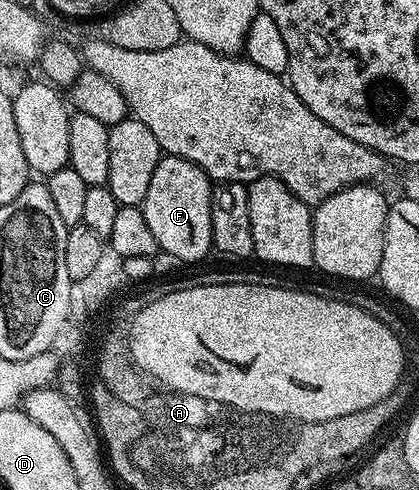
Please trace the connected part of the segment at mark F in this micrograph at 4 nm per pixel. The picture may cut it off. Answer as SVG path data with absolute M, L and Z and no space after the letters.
M160 156L157 171L149 183L149 195L141 206L145 223L153 230L160 250L179 261L199 261L212 252L211 191L213 182L200 165L180 157Z

